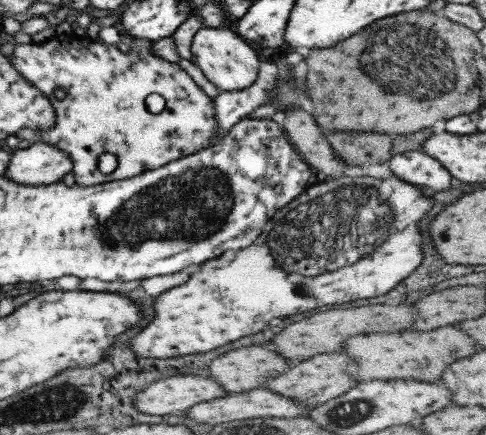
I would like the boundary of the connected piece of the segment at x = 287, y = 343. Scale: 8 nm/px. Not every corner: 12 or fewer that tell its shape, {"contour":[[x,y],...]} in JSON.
{"contour":[[413,308],[313,313],[271,338],[285,360],[341,348],[349,336],[407,328]]}

